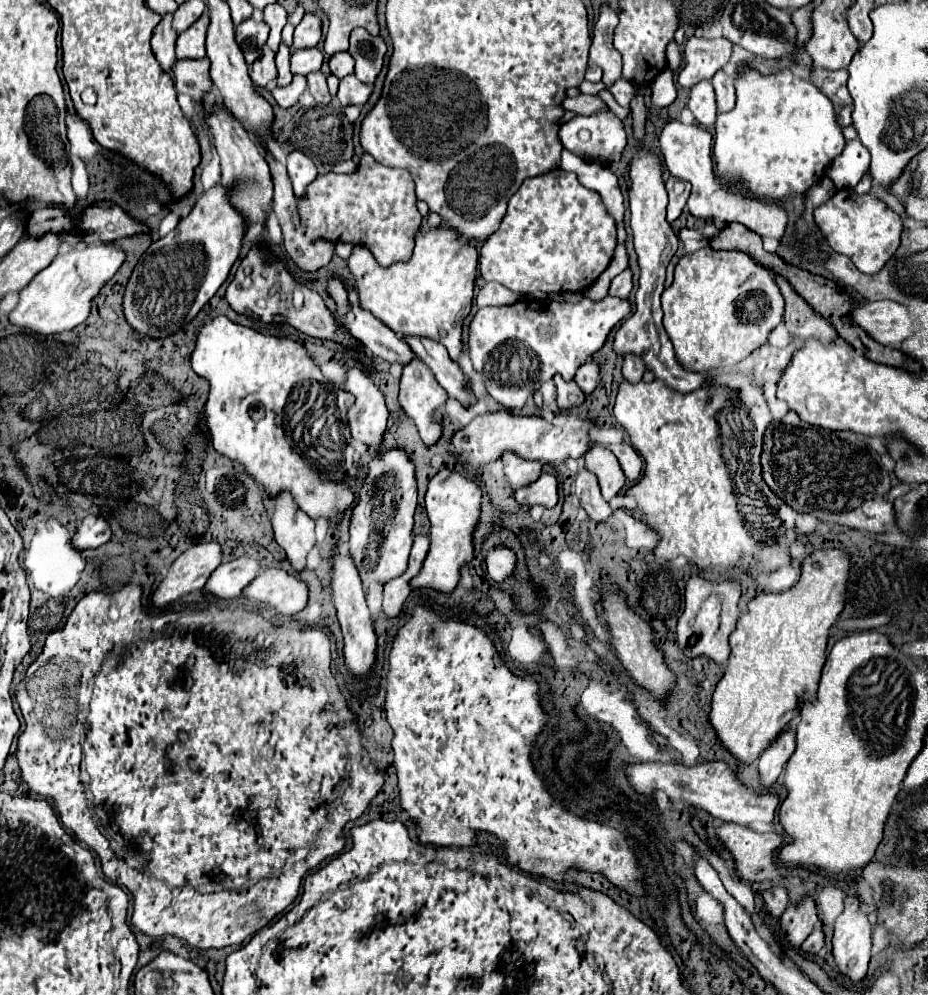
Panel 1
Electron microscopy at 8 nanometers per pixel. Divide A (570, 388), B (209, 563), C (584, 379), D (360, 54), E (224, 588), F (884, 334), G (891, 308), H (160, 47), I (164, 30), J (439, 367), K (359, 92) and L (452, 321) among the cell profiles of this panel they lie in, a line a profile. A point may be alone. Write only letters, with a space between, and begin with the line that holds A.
A
B
C
D
E
F G
H I
J
K
L

